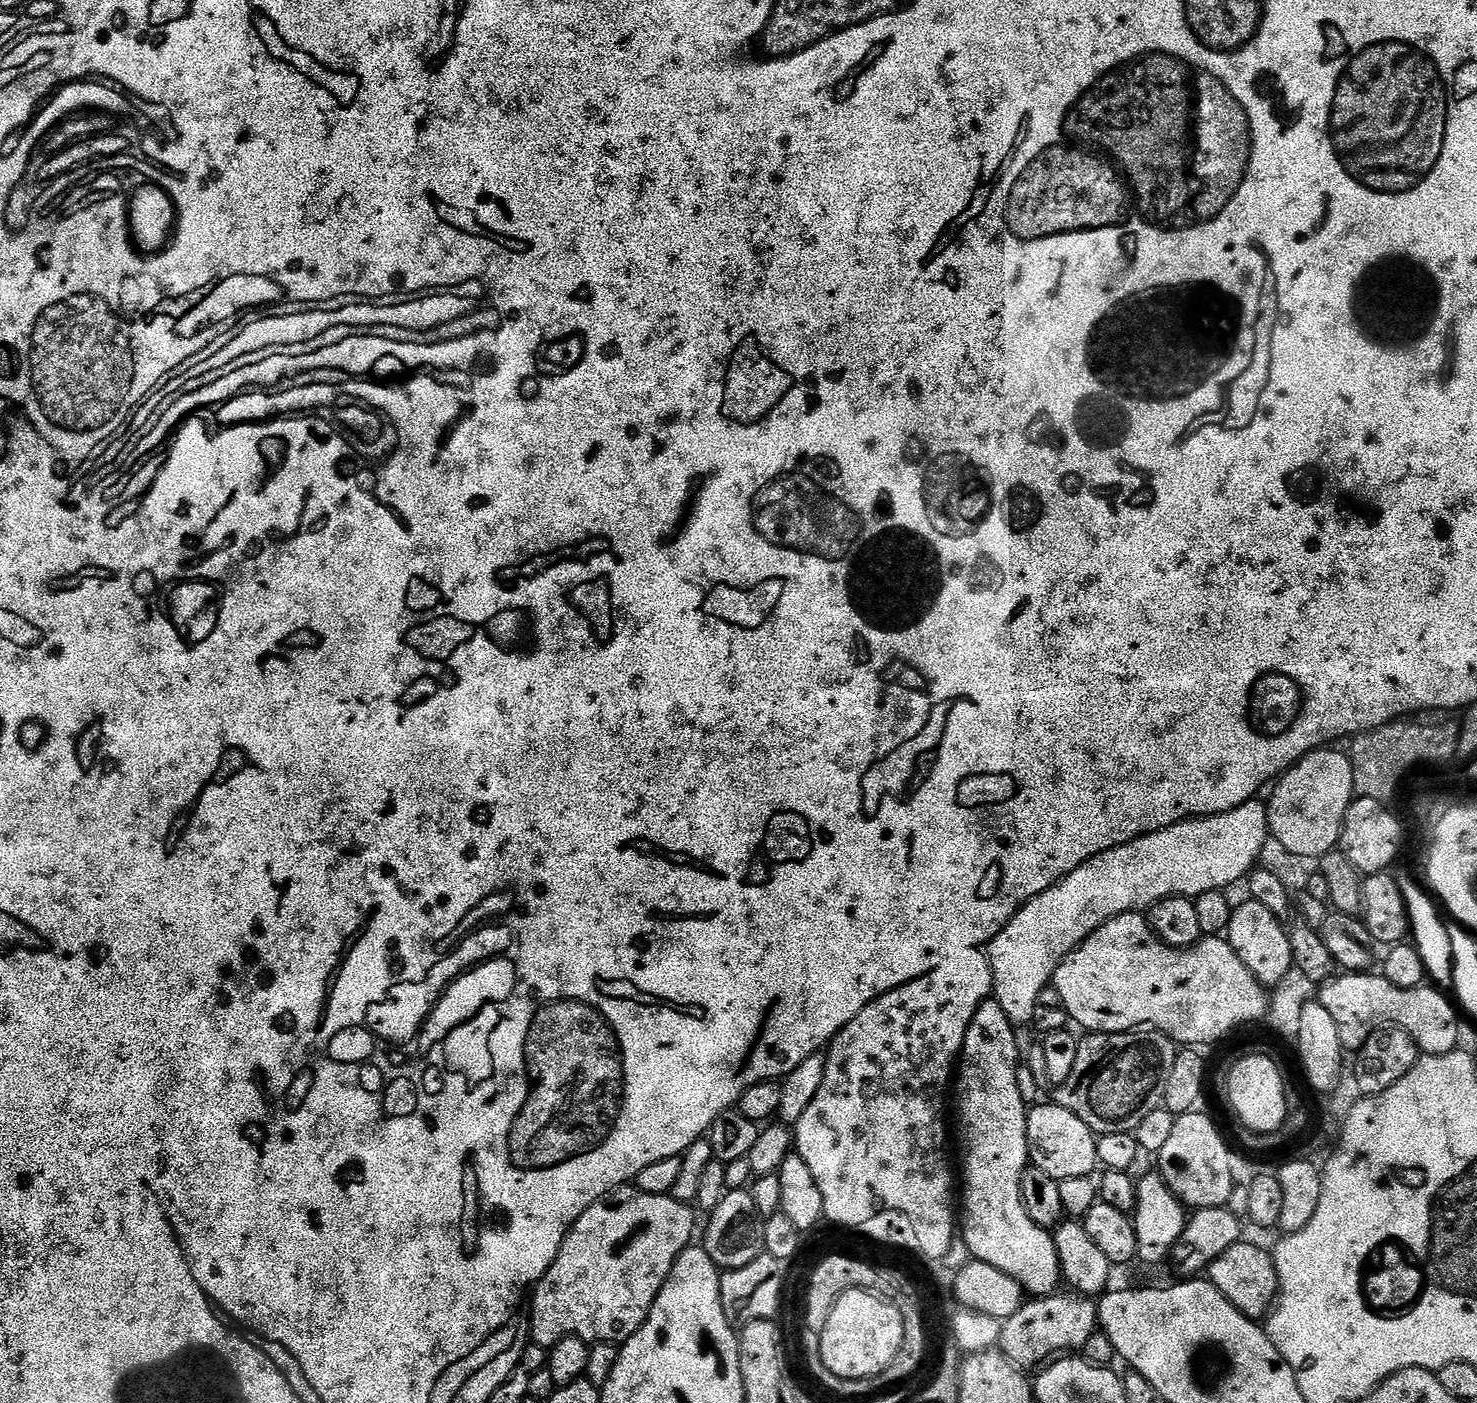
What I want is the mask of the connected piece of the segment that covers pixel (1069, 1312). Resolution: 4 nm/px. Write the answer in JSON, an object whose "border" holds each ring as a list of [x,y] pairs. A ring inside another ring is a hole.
{"border":[[[1068,1290],[1050,1296],[1029,1299],[1021,1304],[1000,1330],[999,1351],[1021,1370],[1039,1369],[1061,1354],[1083,1350],[1090,1334],[1098,1330],[1098,1304],[1095,1299],[1081,1298]]]}

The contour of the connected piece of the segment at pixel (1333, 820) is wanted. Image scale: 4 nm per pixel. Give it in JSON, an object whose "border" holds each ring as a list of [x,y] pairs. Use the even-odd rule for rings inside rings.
{"border":[[[1325,746],[1315,752],[1312,752],[1308,756],[1304,756],[1301,760],[1293,764],[1283,776],[1279,777],[1275,781],[1274,787],[1271,789],[1272,797],[1267,797],[1266,807],[1268,809],[1268,831],[1273,841],[1277,840],[1286,851],[1292,856],[1313,856],[1313,858],[1319,858],[1325,856],[1327,852],[1333,851],[1339,845],[1340,842],[1340,831],[1344,825],[1344,819],[1346,818],[1346,810],[1351,806],[1356,787],[1354,786],[1354,770],[1352,769],[1351,759],[1347,755],[1344,756],[1340,752],[1335,752],[1335,747]]]}

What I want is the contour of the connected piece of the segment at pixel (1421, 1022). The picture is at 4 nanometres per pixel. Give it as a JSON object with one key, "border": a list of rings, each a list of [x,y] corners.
{"border":[[[1354,972],[1351,974],[1340,974],[1335,978],[1319,985],[1318,999],[1322,1006],[1334,1018],[1338,1025],[1338,1038],[1342,1038],[1342,1046],[1345,1050],[1359,1050],[1370,1038],[1370,1034],[1377,1028],[1391,1026],[1401,1028],[1414,1038],[1414,1042],[1420,1047],[1421,1053],[1425,1056],[1441,1056],[1447,1052],[1457,1051],[1460,1040],[1460,1020],[1456,1017],[1457,1005],[1447,1000],[1445,993],[1435,986],[1421,986],[1418,988],[1403,988],[1394,986],[1383,974],[1372,976],[1368,972]]]}

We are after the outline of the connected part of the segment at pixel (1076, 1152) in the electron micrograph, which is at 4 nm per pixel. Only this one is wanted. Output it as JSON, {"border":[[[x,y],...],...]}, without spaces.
{"border":[[[1040,1102],[1029,1111],[1026,1134],[1028,1135],[1028,1159],[1033,1165],[1055,1180],[1066,1178],[1082,1178],[1092,1176],[1098,1168],[1096,1159],[1097,1135],[1078,1118],[1078,1114],[1070,1114],[1061,1104]]]}

